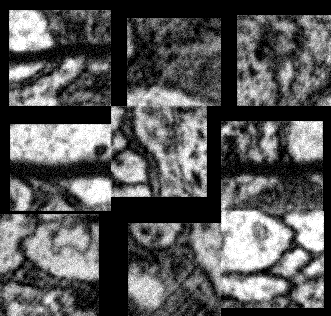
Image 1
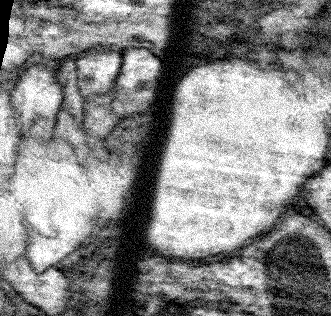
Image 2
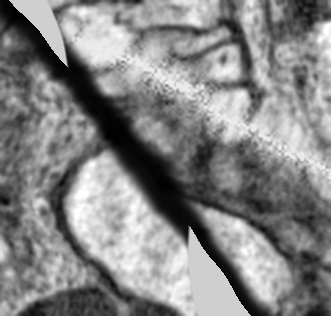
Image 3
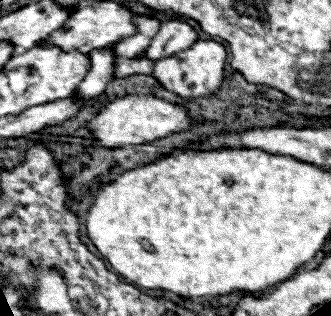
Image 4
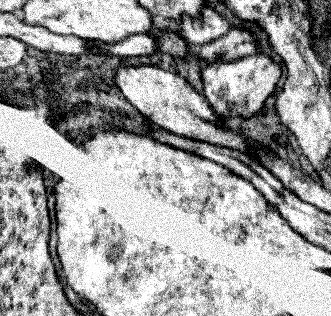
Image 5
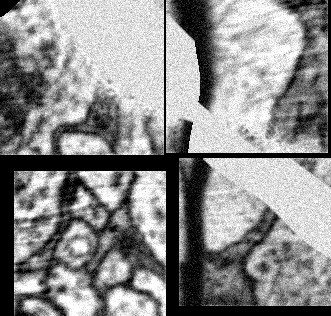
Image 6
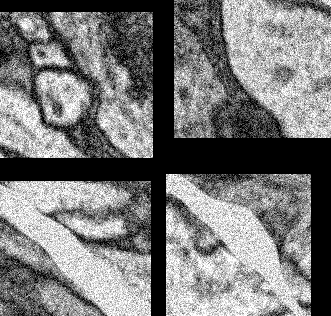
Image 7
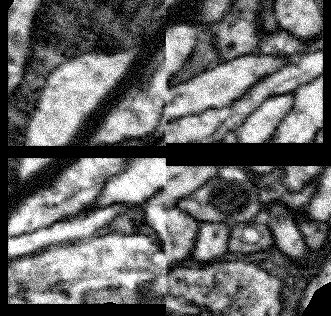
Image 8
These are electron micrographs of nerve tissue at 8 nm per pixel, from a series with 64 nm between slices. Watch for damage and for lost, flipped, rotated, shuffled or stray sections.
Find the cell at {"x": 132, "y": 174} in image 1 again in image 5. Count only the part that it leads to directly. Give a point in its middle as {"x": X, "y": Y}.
{"x": 233, "y": 45}

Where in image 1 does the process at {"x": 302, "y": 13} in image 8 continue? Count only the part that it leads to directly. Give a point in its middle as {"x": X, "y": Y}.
{"x": 1, "y": 255}

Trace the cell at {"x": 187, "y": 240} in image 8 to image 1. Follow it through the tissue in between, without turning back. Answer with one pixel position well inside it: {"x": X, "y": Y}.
{"x": 152, "y": 229}

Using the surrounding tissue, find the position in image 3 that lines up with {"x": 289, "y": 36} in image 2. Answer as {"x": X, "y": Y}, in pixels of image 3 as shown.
{"x": 314, "y": 300}

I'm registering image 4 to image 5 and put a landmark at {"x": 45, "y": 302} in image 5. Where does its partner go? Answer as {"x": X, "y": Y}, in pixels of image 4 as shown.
{"x": 134, "y": 314}

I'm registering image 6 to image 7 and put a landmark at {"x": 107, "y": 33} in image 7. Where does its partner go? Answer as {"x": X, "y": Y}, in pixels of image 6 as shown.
{"x": 24, "y": 177}

